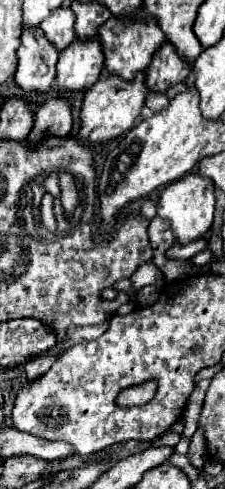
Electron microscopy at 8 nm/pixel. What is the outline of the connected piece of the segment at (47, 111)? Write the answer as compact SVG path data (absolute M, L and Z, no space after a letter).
M60 97L46 99L34 115L34 129L30 131L30 141L36 145L44 131L56 137L68 137L72 131L72 111L70 103Z

